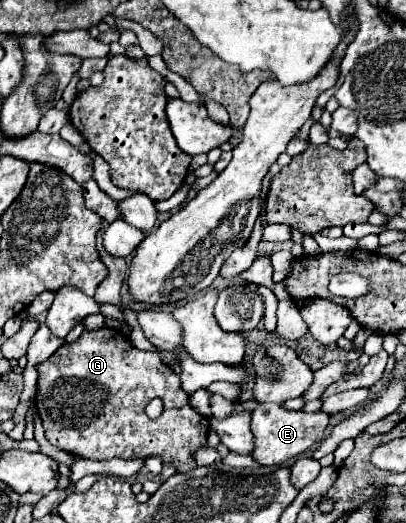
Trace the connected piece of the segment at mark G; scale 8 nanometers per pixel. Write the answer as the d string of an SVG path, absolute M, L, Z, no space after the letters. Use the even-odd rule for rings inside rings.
M107 326L99 330L83 330L75 342L63 344L49 360L37 364L35 370L39 374L35 406L43 420L45 438L59 450L91 460L159 456L163 466L173 466L179 474L197 466L193 452L207 444L209 418L201 416L189 404L189 394L179 390L179 376L173 374L173 370L163 364L155 352L137 350L121 330ZM157 396L163 398L165 410L159 418L151 420L145 416L145 406Z

